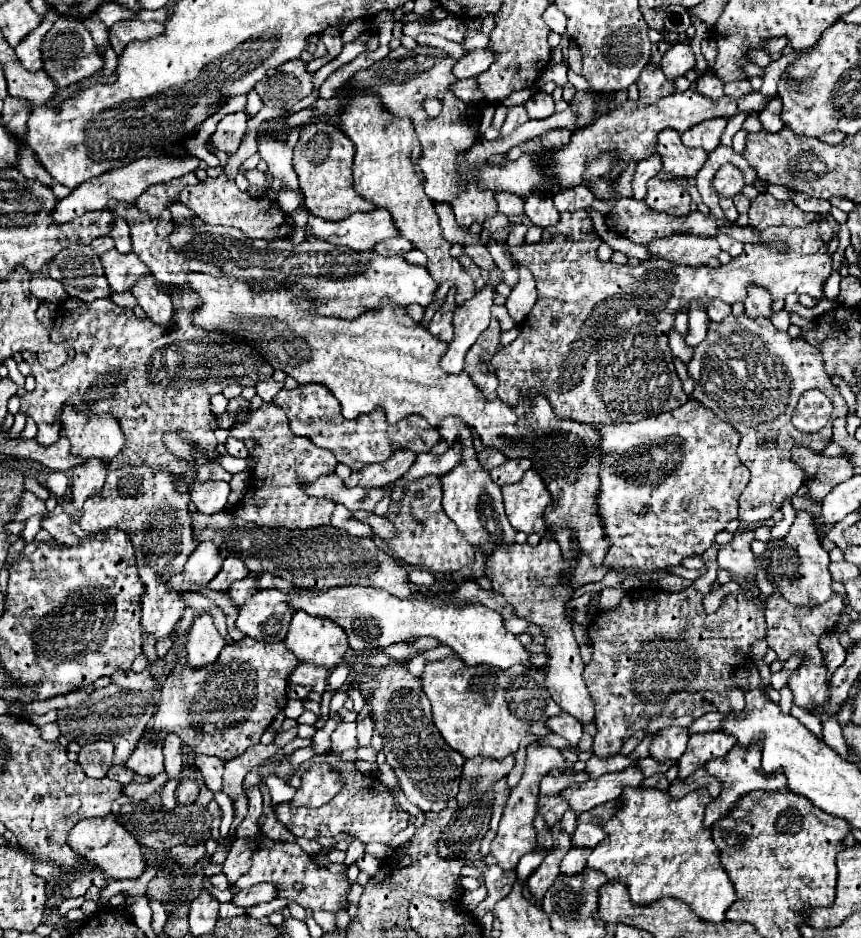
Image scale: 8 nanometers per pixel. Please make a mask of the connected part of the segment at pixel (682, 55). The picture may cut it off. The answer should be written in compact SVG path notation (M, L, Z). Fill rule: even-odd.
M678 43L678 45L672 45L664 55L662 55L662 71L664 75L674 81L676 77L684 75L688 69L692 69L696 65L696 59L694 59L694 53L690 49L690 45L686 43Z

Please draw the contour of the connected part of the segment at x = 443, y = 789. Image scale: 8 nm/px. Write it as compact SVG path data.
M370 649L352 657L348 683L354 683L364 697L372 693L370 717L384 739L386 761L394 767L404 795L424 813L442 811L458 793L464 757L454 751L434 727L430 701L422 693L420 677L410 675L406 663L390 659L380 649Z

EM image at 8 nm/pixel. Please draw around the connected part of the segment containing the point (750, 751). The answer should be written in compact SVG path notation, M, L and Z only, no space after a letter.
M734 747L730 749L724 757L716 757L712 761L706 763L706 771L710 771L710 775L714 775L720 783L722 783L722 793L718 799L714 799L710 803L710 807L706 807L706 817L704 817L704 825L714 825L718 819L722 819L722 815L726 815L734 805L736 801L750 793L750 791L756 791L756 789L762 789L762 791L782 791L786 789L786 775L782 775L782 771L774 771L774 775L766 775L762 771L762 765L760 765L760 753L758 747Z

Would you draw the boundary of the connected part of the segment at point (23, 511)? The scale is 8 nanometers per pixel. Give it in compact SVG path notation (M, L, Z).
M26 491L24 495L26 495L26 499L22 499L20 509L18 509L18 513L14 515L16 521L26 521L28 517L38 515L38 513L46 515L46 505L44 505L44 501L40 501L40 499L38 499L36 495L32 495L30 491Z

